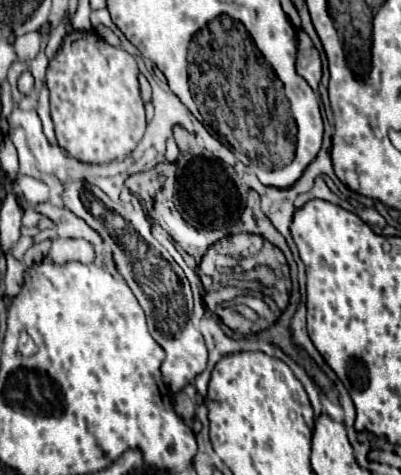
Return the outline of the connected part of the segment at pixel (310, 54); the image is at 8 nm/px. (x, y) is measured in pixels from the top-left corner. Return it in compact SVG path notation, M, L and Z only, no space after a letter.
M303 30L299 32L299 44L297 44L297 74L305 78L305 82L313 90L317 90L321 80L321 58L311 38Z

